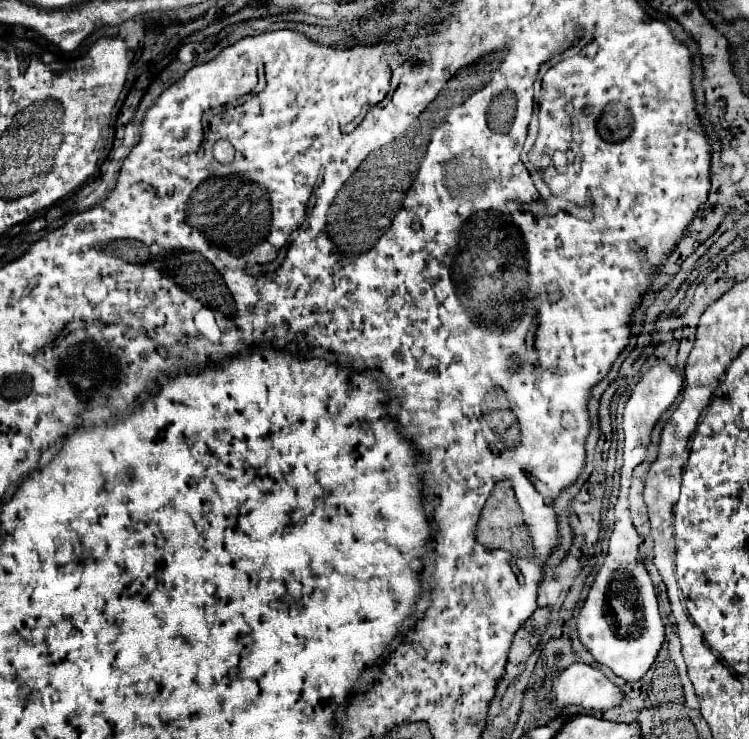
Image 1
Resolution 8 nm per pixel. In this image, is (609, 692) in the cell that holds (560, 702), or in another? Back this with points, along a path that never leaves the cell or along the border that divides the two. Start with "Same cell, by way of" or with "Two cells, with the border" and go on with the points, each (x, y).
Same cell, by way of (585, 693)

